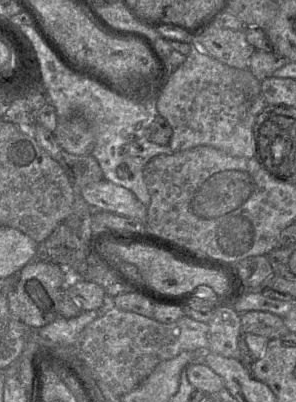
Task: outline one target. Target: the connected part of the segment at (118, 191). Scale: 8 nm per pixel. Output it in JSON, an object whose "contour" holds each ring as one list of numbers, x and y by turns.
{"contour":[[102,179,81,189,80,195,94,211,112,212,146,223,147,206,128,189]]}

